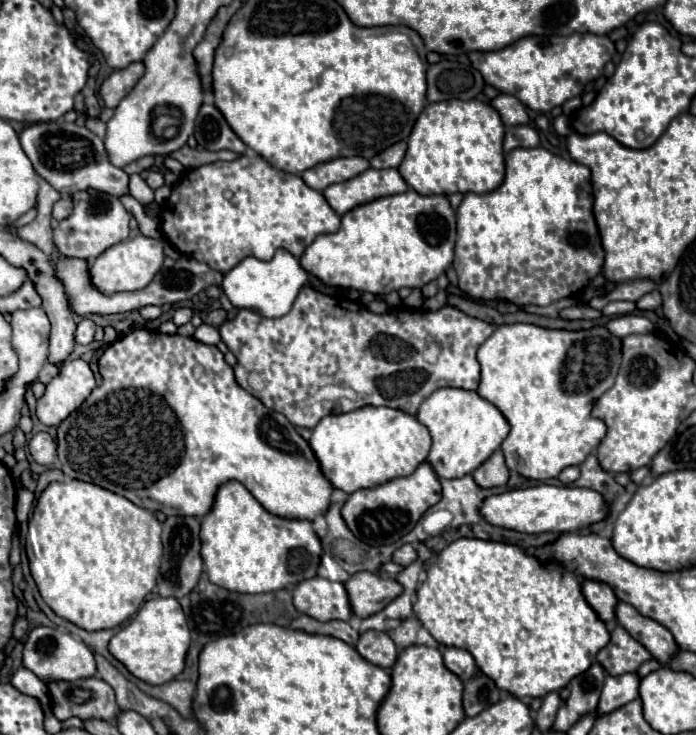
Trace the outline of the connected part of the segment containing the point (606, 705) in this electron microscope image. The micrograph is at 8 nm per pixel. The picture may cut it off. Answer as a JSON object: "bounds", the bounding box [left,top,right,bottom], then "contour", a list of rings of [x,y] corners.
{"bounds":[598,673,640,715],"contour":[[[624,673],[624,675],[608,675],[604,681],[604,689],[600,695],[600,703],[598,703],[598,715],[610,713],[626,703],[630,703],[632,699],[636,699],[640,687],[640,677],[638,673]]]}

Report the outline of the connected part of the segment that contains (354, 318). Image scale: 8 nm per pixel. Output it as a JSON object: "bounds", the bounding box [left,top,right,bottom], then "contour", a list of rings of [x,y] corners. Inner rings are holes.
{"bounds":[220,287,494,429],"contour":[[[304,287],[300,291],[300,295],[296,297],[290,313],[286,313],[284,317],[278,317],[278,319],[266,319],[262,315],[258,315],[256,311],[250,311],[250,309],[240,309],[236,319],[232,321],[226,321],[222,327],[220,327],[220,335],[222,335],[222,341],[228,345],[228,349],[236,355],[238,363],[234,367],[234,373],[236,373],[236,381],[242,389],[246,389],[250,395],[258,397],[268,409],[272,411],[278,411],[282,413],[292,425],[296,427],[308,427],[312,429],[324,415],[331,413],[346,413],[354,409],[363,407],[364,405],[386,405],[386,407],[394,407],[394,409],[400,409],[404,413],[410,413],[410,415],[416,415],[418,413],[418,407],[420,403],[432,395],[436,389],[440,387],[460,387],[460,389],[478,389],[480,385],[480,363],[476,359],[476,351],[478,347],[492,335],[494,327],[482,319],[474,319],[474,317],[468,317],[466,313],[462,313],[460,309],[456,307],[442,307],[438,311],[424,311],[424,309],[396,309],[396,311],[388,311],[384,315],[376,315],[369,309],[366,309],[364,305],[356,303],[356,301],[340,301],[340,299],[334,299],[330,295],[324,295],[312,287]]]}

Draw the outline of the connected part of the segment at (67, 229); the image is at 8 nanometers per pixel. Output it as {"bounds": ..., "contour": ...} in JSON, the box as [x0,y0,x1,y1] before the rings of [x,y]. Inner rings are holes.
{"bounds":[54,193,130,259],"contour":[[[92,193],[90,199],[74,205],[74,211],[68,219],[60,221],[60,225],[54,229],[54,243],[58,251],[66,257],[94,259],[100,253],[104,253],[108,247],[128,237],[130,233],[128,221],[130,221],[130,213],[124,209],[118,197],[108,195],[108,193]]]}

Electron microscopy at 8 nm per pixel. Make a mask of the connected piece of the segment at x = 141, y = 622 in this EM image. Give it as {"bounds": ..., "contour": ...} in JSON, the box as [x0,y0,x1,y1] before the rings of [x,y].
{"bounds":[110,597,190,685],"contour":[[[172,597],[148,599],[136,613],[136,617],[130,621],[130,625],[120,629],[110,639],[110,653],[118,661],[122,661],[132,675],[152,685],[162,685],[182,673],[186,665],[188,647],[190,631],[186,625],[186,615],[180,603]]]}

